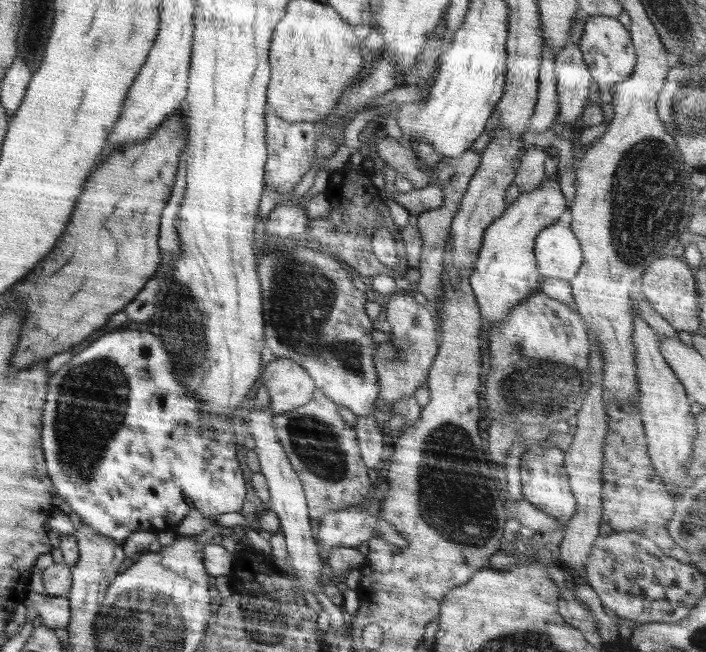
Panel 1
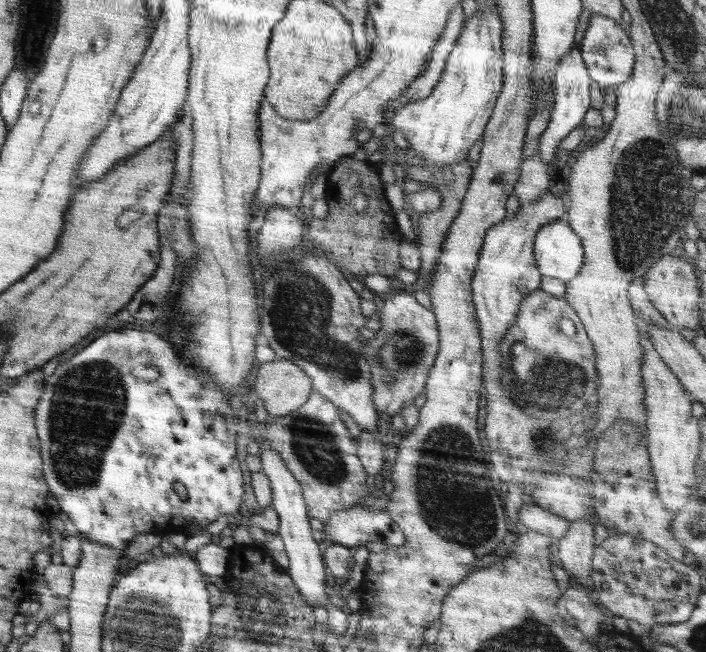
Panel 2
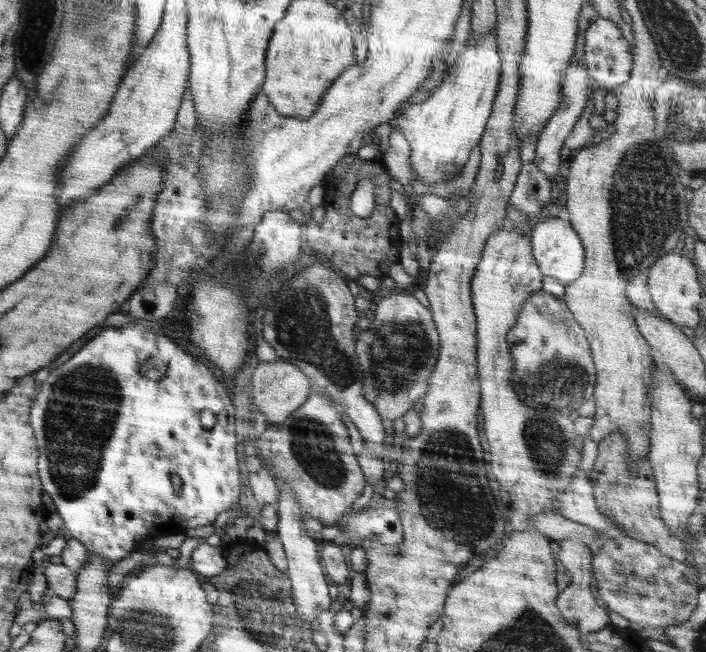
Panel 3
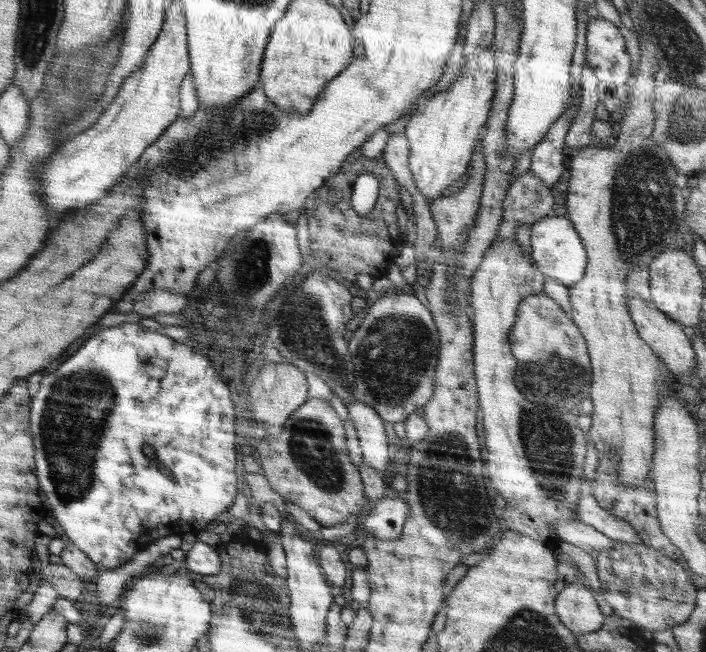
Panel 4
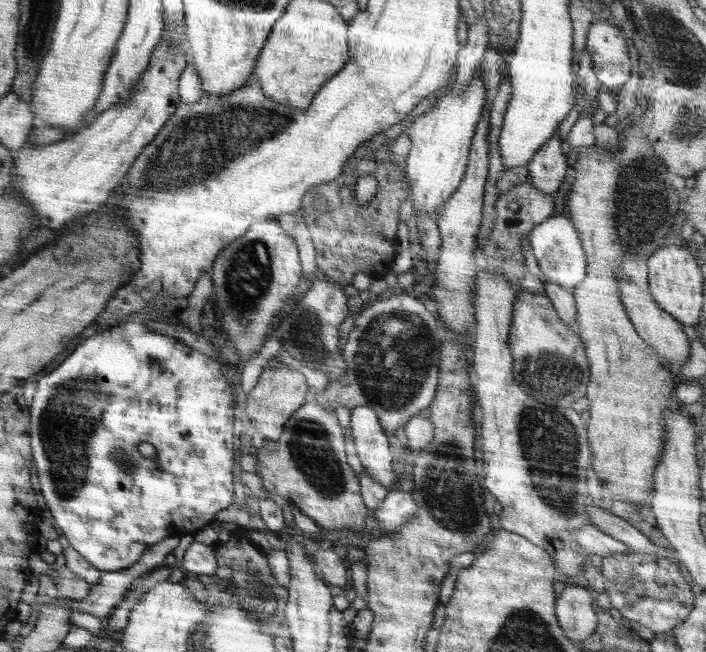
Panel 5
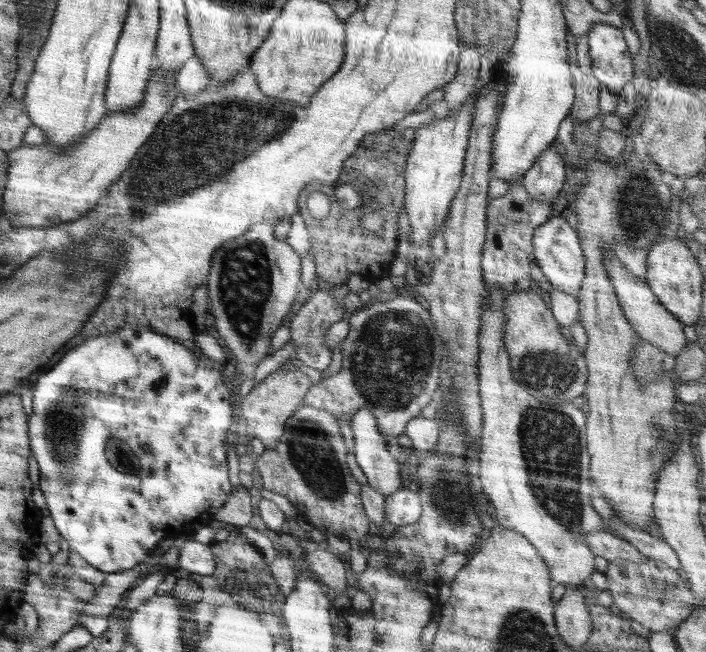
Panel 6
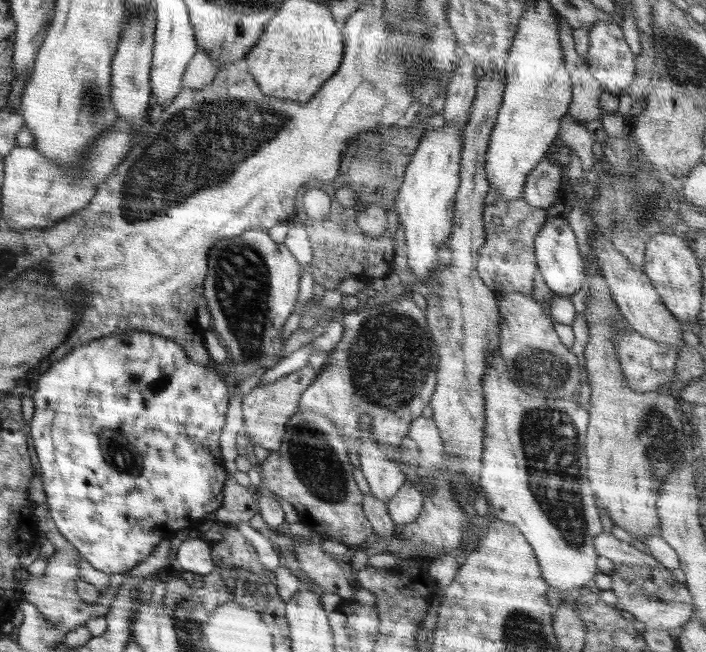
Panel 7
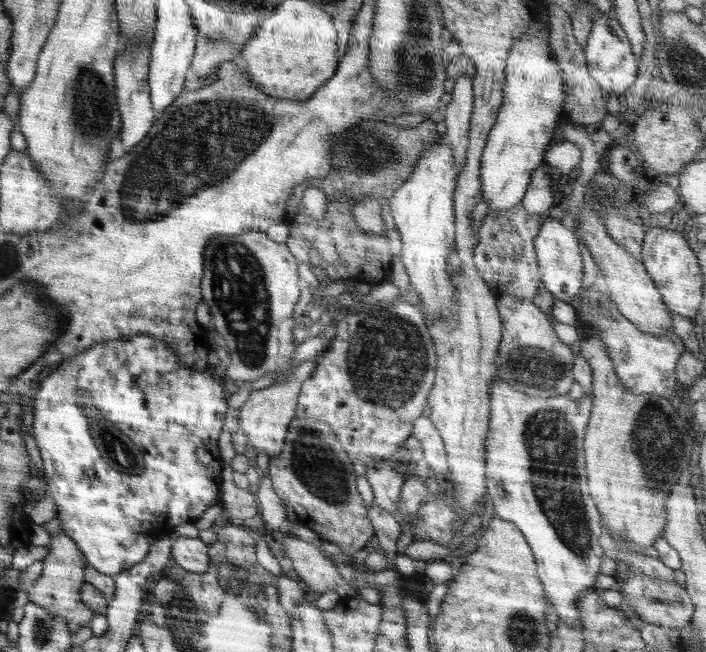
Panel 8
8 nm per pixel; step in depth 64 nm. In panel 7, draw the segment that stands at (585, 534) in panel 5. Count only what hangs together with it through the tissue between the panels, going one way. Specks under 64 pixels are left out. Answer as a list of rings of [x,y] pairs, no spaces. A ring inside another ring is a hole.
[[[602,532],[594,538],[594,549],[600,556],[608,558],[614,564],[626,563],[627,565],[645,566],[648,570],[664,568],[652,555],[644,554],[634,546],[621,542],[612,534],[606,534],[606,532]]]

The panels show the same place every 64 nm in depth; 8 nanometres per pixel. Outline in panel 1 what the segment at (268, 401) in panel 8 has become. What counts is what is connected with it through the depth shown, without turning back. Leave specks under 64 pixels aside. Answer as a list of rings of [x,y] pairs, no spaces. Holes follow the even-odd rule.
[[[279,357],[261,371],[275,415],[304,406],[317,389],[313,378],[296,361]]]

